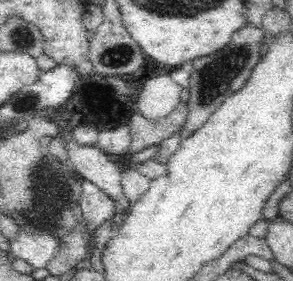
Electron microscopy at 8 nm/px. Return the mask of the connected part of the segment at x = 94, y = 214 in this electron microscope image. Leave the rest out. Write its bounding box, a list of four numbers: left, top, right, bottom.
[78,178,118,229]

